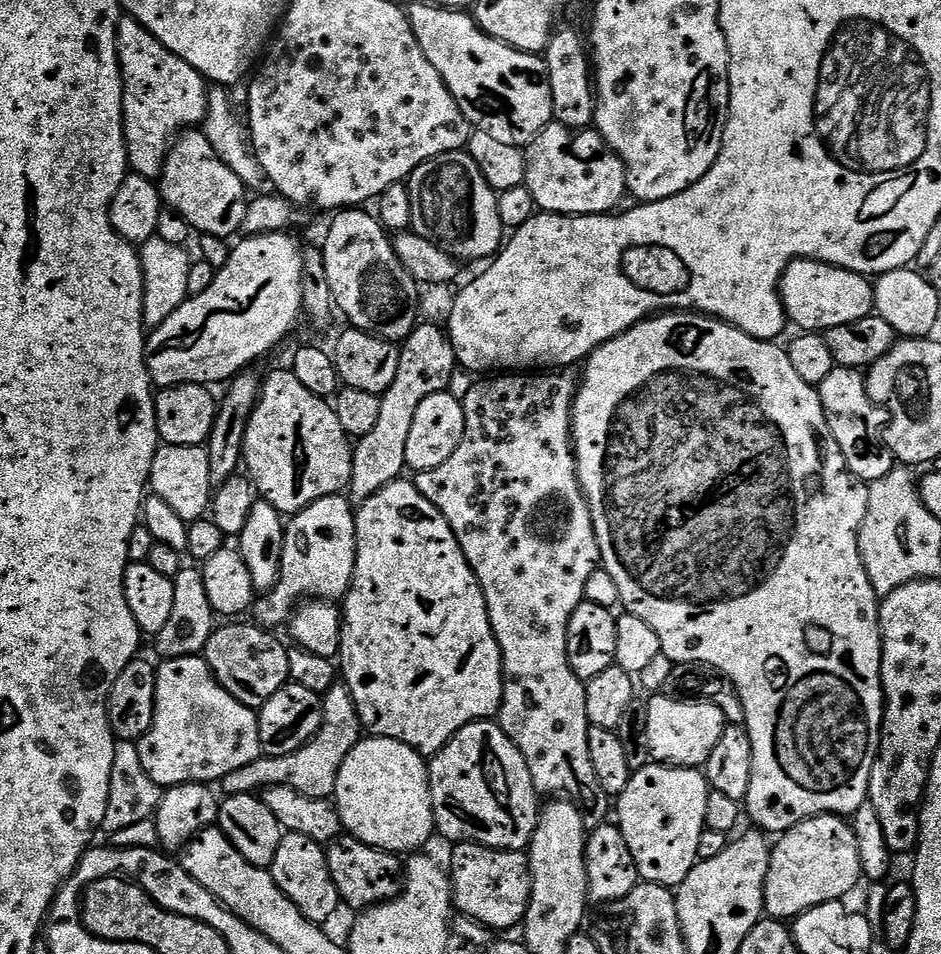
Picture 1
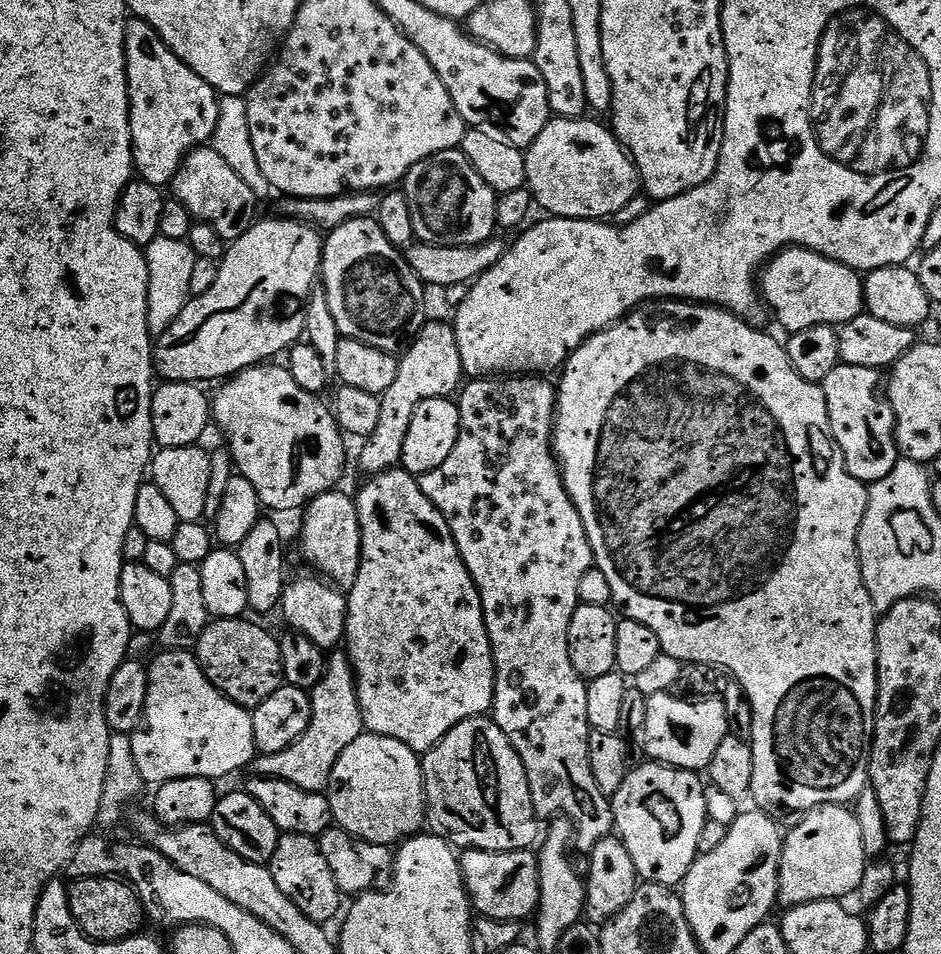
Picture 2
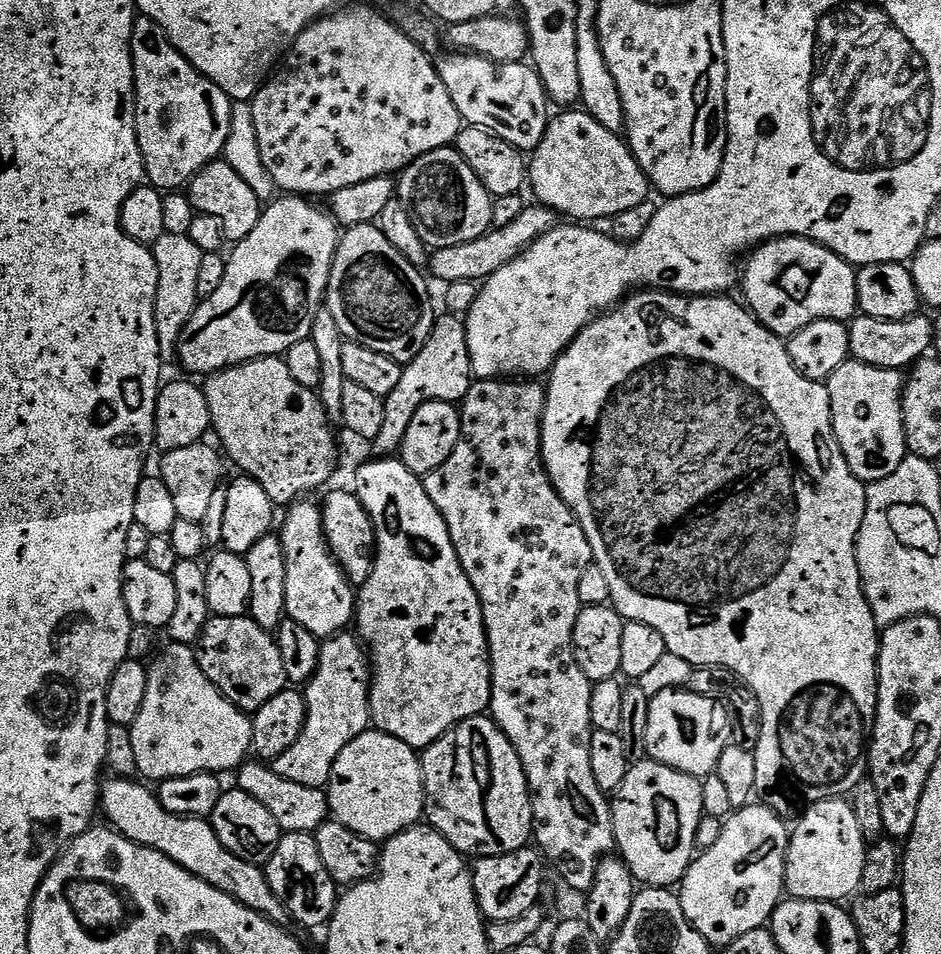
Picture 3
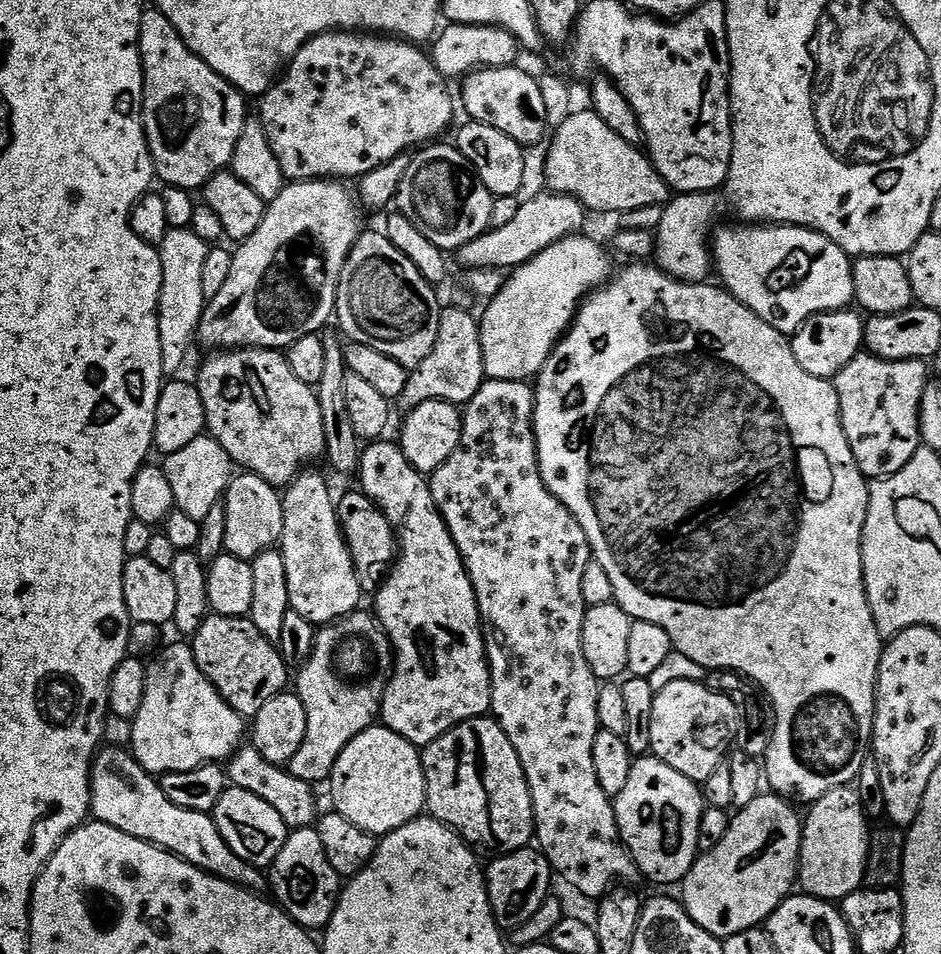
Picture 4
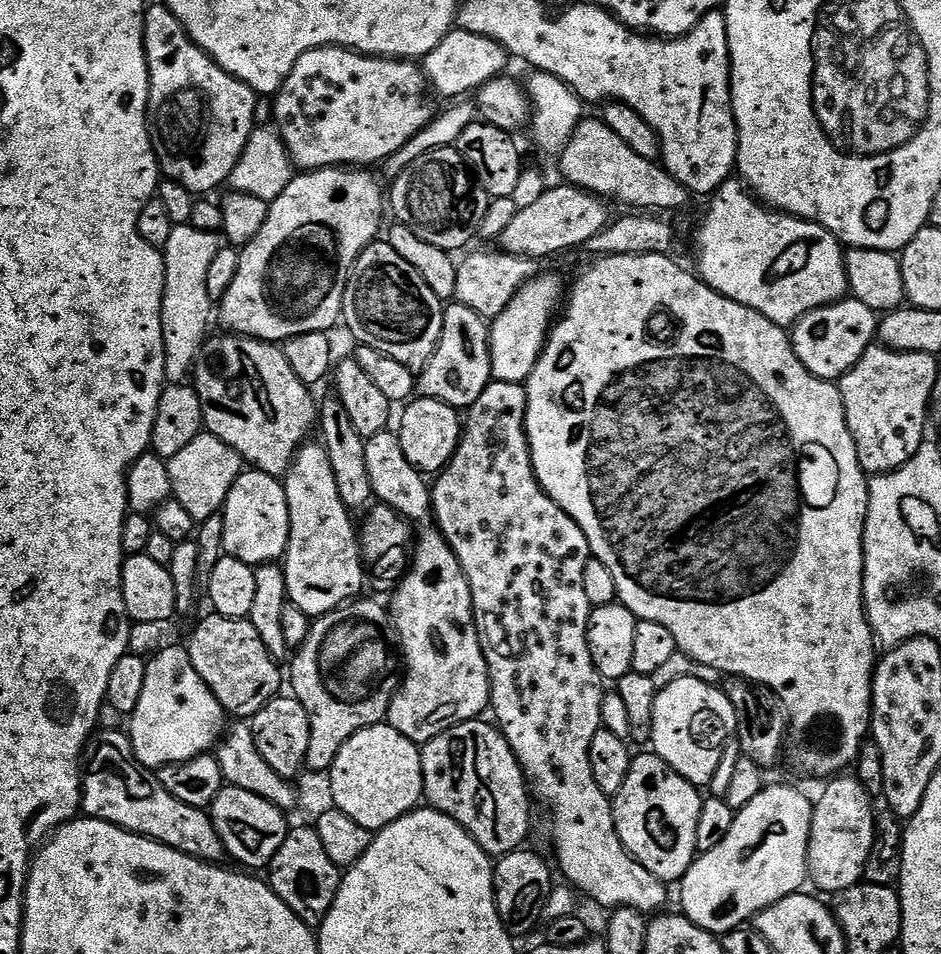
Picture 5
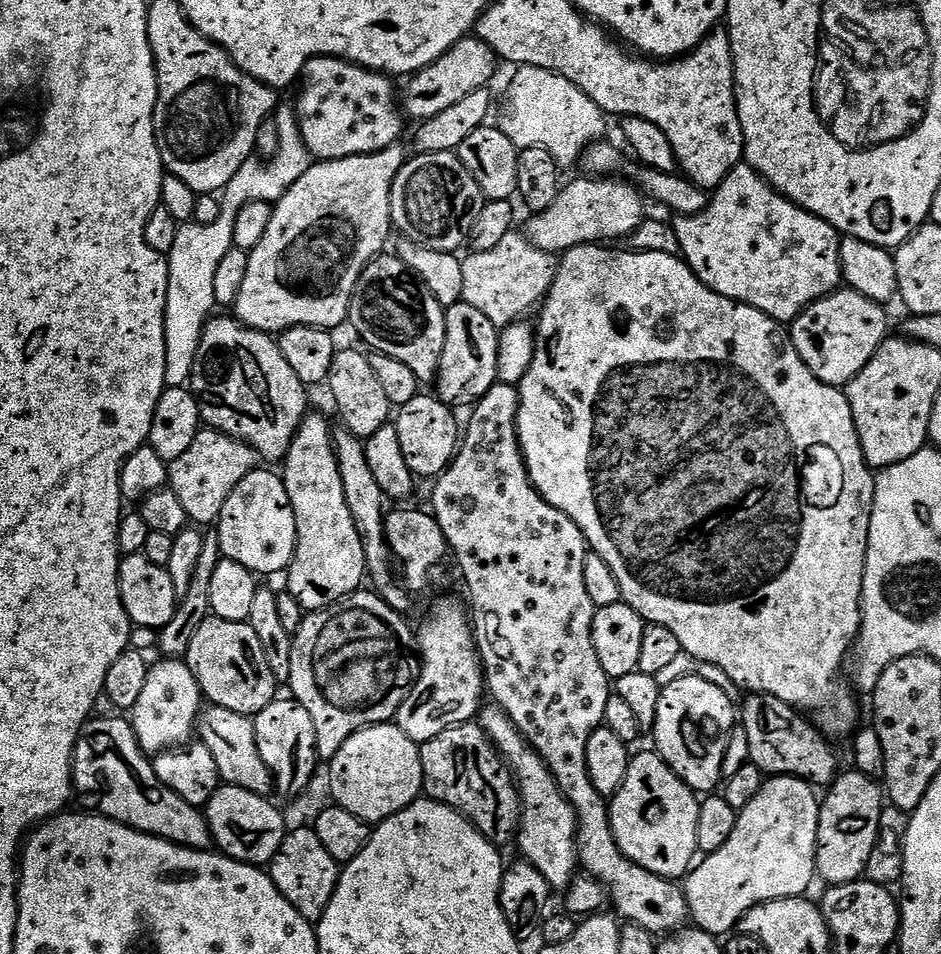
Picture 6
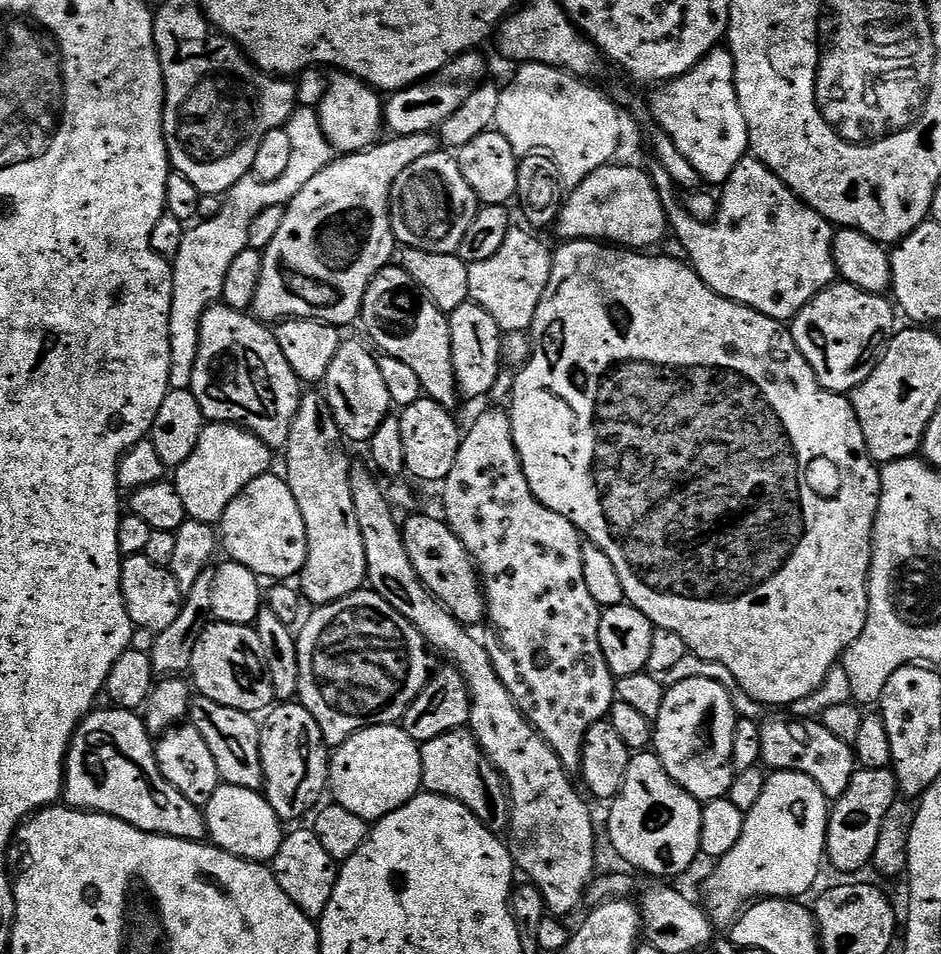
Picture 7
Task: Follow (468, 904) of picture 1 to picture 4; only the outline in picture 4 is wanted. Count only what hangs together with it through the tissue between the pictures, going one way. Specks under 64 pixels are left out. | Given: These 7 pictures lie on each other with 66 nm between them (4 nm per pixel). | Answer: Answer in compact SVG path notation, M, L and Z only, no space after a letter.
M532 846L520 848L516 852L511 852L509 856L497 856L491 862L493 864L487 865L486 868L486 879L492 913L501 929L516 929L534 918L534 914L538 912L539 907L542 906L544 900L550 895L552 890L552 867L547 858L544 857L544 853Z

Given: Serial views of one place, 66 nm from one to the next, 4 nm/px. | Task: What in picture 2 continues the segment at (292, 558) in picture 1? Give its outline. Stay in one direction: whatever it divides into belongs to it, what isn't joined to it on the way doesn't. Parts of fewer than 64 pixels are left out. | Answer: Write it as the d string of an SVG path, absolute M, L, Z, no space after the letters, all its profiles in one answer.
M340 491L323 492L321 496L316 497L311 504L307 505L303 513L305 514L304 525L300 528L300 548L304 551L305 558L317 568L315 571L321 577L327 578L341 590L351 590L360 569L360 519L356 513L355 499Z

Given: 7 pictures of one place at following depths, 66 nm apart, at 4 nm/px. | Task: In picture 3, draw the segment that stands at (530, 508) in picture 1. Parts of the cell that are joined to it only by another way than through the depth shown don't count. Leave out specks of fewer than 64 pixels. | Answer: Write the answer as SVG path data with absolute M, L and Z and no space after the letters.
M508 378L476 380L475 383L473 383L472 389L466 393L462 403L459 405L460 437L458 438L458 446L454 446L454 454L450 454L450 458L446 458L446 462L442 462L442 466L438 466L438 470L434 470L429 476L423 477L423 482L426 494L430 494L430 502L434 502L434 506L438 506L438 510L442 514L442 518L450 530L450 538L454 542L454 550L458 554L458 562L462 566L466 578L470 578L470 582L474 586L474 590L480 599L482 614L484 615L484 629L488 635L488 656L492 660L492 703L490 705L490 715L492 719L495 720L498 727L500 727L500 729L506 734L506 738L514 746L514 750L518 754L518 758L524 767L524 773L528 779L528 791L532 793L532 819L536 823L534 828L535 843L538 845L539 851L543 853L549 861L551 861L550 859L569 860L569 864L562 869L562 875L568 880L570 886L572 886L574 890L587 894L587 892L592 888L597 864L599 864L604 857L613 855L614 849L616 848L616 835L612 829L612 805L609 797L598 786L598 782L594 782L594 770L590 766L590 738L592 737L593 731L592 719L590 718L590 694L592 693L593 681L587 680L587 678L581 674L579 666L576 665L575 660L572 659L572 635L574 634L574 626L578 622L578 614L582 607L580 599L578 598L578 582L582 579L582 570L586 570L588 565L593 563L592 547L586 538L586 534L582 530L582 526L578 522L578 518L568 509L568 503L566 503L556 492L556 488L548 476L548 470L544 466L544 458L540 451L540 424L544 420L544 397L546 395L546 388L543 383L536 383L540 382L513 382Z

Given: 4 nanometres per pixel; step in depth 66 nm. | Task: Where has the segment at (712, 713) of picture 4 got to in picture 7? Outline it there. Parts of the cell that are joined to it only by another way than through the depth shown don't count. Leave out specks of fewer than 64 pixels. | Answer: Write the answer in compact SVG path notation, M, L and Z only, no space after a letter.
M692 674L689 680L680 680L664 693L662 710L654 722L654 751L660 757L662 766L680 788L686 789L696 800L709 800L727 797L732 789L732 751L736 737L738 713L732 702L732 694L718 682Z

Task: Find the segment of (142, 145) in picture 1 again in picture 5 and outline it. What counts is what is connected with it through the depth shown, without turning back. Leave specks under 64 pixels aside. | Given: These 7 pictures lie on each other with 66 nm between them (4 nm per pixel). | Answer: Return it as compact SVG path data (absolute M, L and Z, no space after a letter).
M162 2L149 7L144 13L144 49L148 63L150 90L148 91L148 115L150 117L152 145L156 161L165 177L190 190L194 194L212 192L219 184L229 183L232 172L238 166L248 145L253 128L257 127L255 110L258 97L250 86L226 74L188 37L182 22L170 14Z

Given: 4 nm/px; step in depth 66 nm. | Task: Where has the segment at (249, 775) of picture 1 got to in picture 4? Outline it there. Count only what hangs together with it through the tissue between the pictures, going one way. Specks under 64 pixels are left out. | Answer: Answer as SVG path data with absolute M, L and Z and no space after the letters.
M357 610L317 631L314 650L299 669L294 691L306 706L306 738L286 765L294 778L313 786L331 781L334 762L348 743L377 723L380 703L394 667L388 635L371 611Z

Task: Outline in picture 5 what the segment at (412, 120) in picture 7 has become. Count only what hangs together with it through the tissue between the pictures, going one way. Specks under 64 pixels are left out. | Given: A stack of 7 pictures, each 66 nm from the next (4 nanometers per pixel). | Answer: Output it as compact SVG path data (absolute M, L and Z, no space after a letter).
M453 30L448 32L446 38L428 56L423 57L422 71L433 93L437 92L440 96L456 96L452 98L464 98L467 97L464 96L467 92L472 92L471 94L479 93L483 84L488 84L491 80L503 77L507 73L504 71L507 70L508 63L510 63L508 51L497 40L491 40L482 34Z

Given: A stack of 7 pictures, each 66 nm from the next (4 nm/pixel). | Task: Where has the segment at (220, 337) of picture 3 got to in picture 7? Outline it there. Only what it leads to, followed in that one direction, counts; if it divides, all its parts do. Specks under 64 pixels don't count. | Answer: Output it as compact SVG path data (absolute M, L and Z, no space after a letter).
M436 132L392 136L366 152L341 155L315 174L287 201L282 226L274 242L263 249L262 278L251 307L256 319L310 318L337 326L357 323L368 284L393 263L398 252L392 233L392 187L402 170L441 148Z

